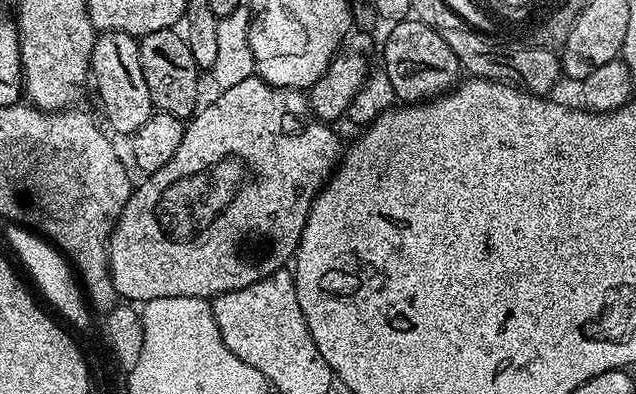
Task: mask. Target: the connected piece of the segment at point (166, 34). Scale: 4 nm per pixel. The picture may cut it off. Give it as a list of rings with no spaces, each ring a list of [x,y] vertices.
[[[174,28],[152,30],[152,34],[138,40],[138,49],[140,70],[144,70],[144,82],[148,82],[148,94],[155,109],[172,114],[184,122],[189,121],[200,104],[198,101],[200,69],[196,66],[196,58],[192,58],[192,50],[188,50],[185,35]]]

